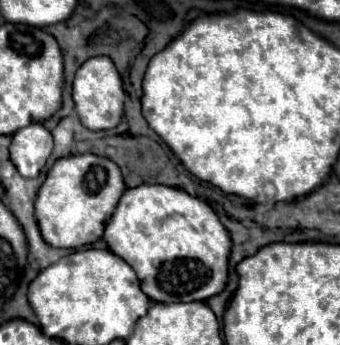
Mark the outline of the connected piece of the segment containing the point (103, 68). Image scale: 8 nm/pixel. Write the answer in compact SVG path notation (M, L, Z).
M103 55L91 57L77 69L73 81L73 101L75 101L75 111L87 129L101 131L101 129L117 127L123 117L123 99L125 99L123 83L109 57Z

